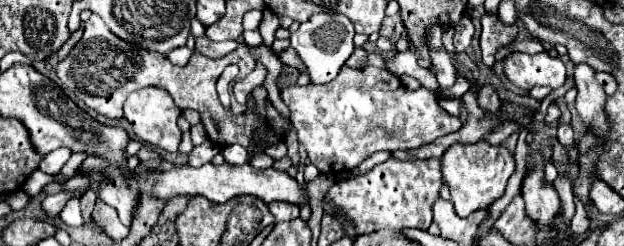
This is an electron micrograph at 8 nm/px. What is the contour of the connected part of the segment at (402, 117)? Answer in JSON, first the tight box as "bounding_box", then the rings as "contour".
{"bounding_box":[279,66,463,174],"contour":[[[345,66],[341,68],[339,76],[329,84],[307,84],[307,86],[293,84],[293,86],[279,88],[279,92],[281,92],[281,100],[289,108],[289,118],[297,130],[297,136],[305,140],[307,158],[311,160],[313,166],[319,168],[321,174],[339,174],[343,170],[351,170],[357,164],[361,164],[367,156],[381,150],[395,152],[395,150],[419,148],[423,144],[437,140],[439,136],[457,132],[463,126],[463,122],[457,116],[447,114],[437,104],[437,96],[433,94],[433,90],[421,86],[409,92],[401,86],[401,80],[395,74],[373,66],[365,70],[355,70]]]}

